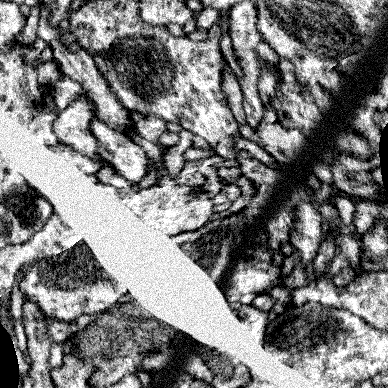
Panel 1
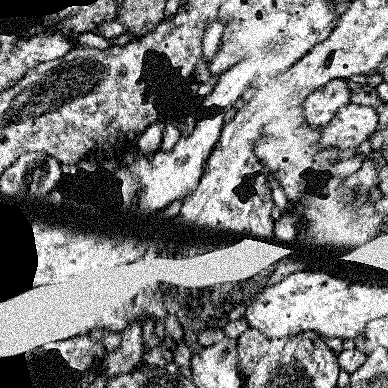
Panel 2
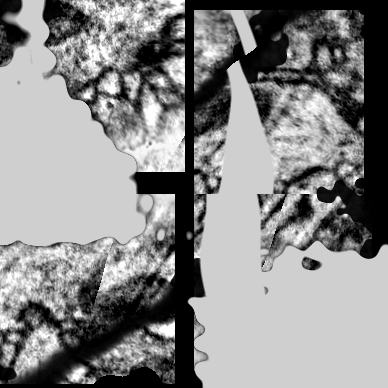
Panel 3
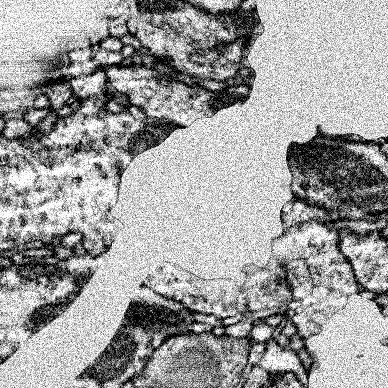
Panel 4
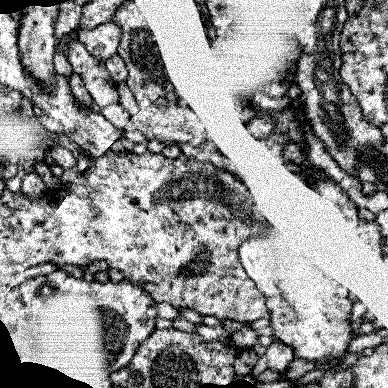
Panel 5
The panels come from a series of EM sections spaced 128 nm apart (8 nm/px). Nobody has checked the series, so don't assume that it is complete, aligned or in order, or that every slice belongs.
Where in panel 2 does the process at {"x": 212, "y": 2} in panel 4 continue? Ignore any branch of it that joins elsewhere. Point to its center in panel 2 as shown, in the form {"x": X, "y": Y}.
{"x": 142, "y": 8}

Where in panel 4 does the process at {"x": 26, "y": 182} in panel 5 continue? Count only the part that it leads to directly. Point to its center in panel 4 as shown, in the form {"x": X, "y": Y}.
{"x": 34, "y": 116}

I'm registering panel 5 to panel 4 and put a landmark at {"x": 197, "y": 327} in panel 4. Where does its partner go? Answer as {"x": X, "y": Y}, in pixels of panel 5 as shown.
{"x": 181, "y": 330}

